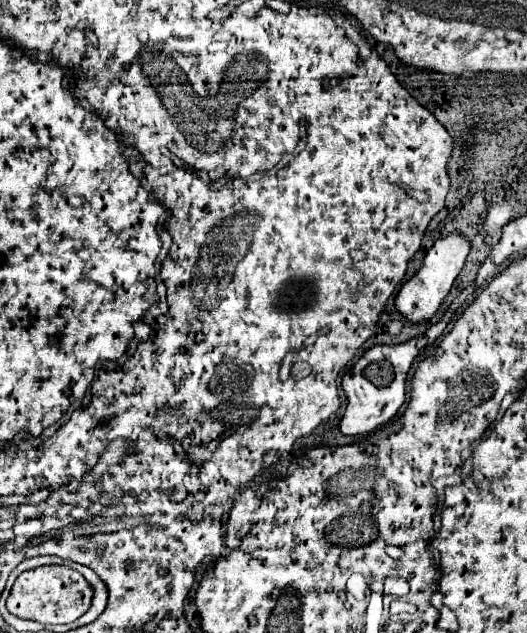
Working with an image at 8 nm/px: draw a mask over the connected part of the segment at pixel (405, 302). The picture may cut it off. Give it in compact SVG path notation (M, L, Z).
M449 234L449 236L445 236L445 238L441 238L441 240L437 240L435 244L433 244L433 248L427 252L427 256L425 256L425 264L417 270L417 274L411 278L411 280L407 280L403 286L401 286L401 290L399 290L399 294L397 294L397 300L395 300L395 306L397 306L397 310L405 316L405 318L409 318L411 322L423 322L423 320L429 320L429 318L433 318L435 316L435 312L437 312L437 308L441 306L441 302L445 300L445 296L449 294L449 290L451 290L451 286L453 286L453 280L457 278L457 274L461 272L461 268L463 268L463 264L465 264L465 258L467 258L467 254L469 254L469 248L471 248L471 244L469 244L469 240L465 240L461 234Z

